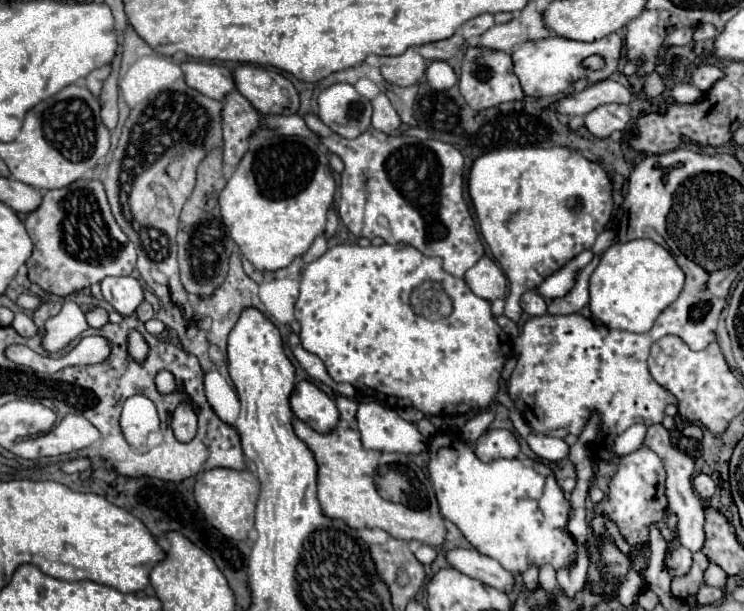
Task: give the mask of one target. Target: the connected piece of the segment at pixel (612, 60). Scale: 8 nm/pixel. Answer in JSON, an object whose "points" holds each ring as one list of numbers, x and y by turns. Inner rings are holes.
{"points":[[612,33,604,39,594,41,594,43,574,43,574,41,562,39,558,35,552,35,548,39,540,39,540,41,526,41,518,49,514,49,510,57,514,61,514,73,520,79,522,91,526,95,552,97,552,95,564,93,580,77,588,77,590,83,610,77,616,71,616,63,620,59,620,55,622,55,622,37,618,33],[590,55,600,55,604,59,604,67,598,71,580,69,580,61,584,61]]}

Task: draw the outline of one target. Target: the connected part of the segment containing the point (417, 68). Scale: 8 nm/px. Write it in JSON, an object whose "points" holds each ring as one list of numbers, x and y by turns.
{"points":[[408,49,398,57,380,57,380,61,382,77,400,87,418,83,426,71,426,61,414,49]]}

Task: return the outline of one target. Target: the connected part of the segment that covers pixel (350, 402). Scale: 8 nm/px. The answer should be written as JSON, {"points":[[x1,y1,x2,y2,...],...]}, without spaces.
{"points":[[338,395,334,401,336,401,336,407,340,411,340,417,346,419,346,421,354,421,358,403,354,399,348,399,348,397,342,397,342,395]]}

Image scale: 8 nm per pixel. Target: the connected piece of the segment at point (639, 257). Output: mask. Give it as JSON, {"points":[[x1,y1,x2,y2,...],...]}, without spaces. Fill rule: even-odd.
{"points":[[634,239,612,245,590,277,590,311,610,329,646,333,656,317,676,301,684,285,684,273,674,257,650,239]]}

